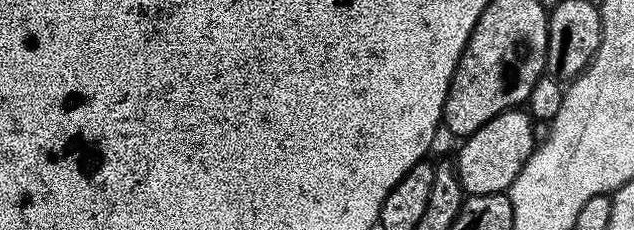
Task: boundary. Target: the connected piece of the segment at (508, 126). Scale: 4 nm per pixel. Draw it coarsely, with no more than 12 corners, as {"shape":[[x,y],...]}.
{"shape":[[505,109],[459,144],[463,194],[506,193],[535,151],[534,118]]}

